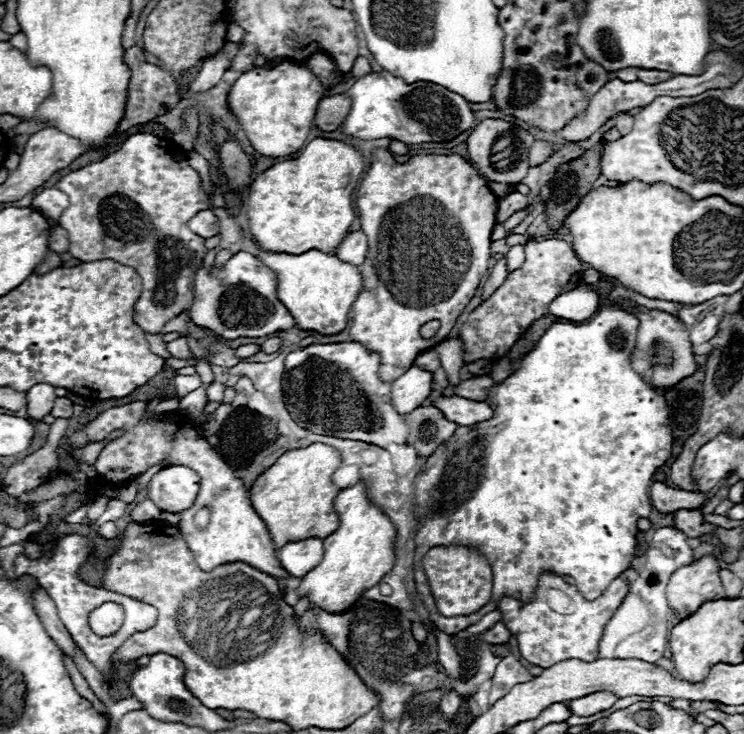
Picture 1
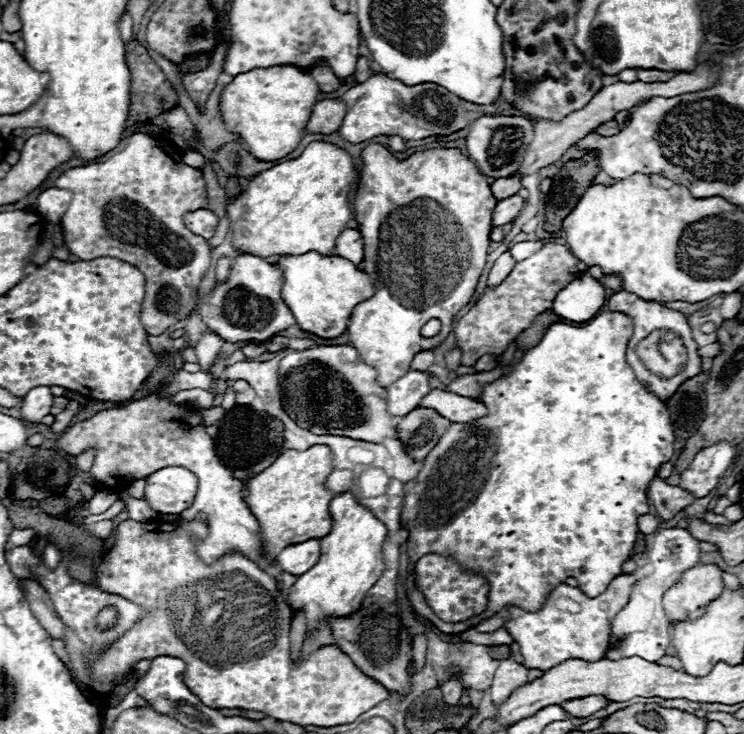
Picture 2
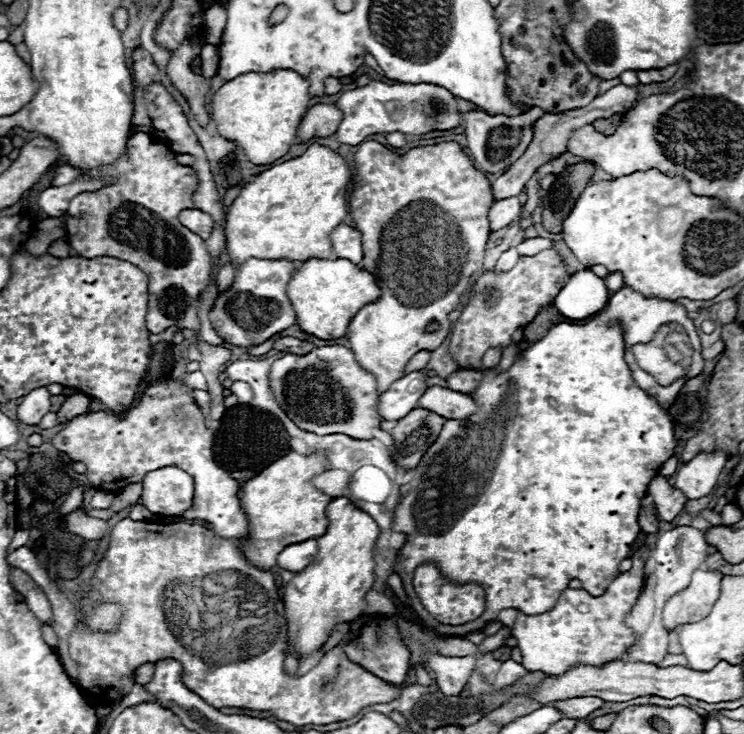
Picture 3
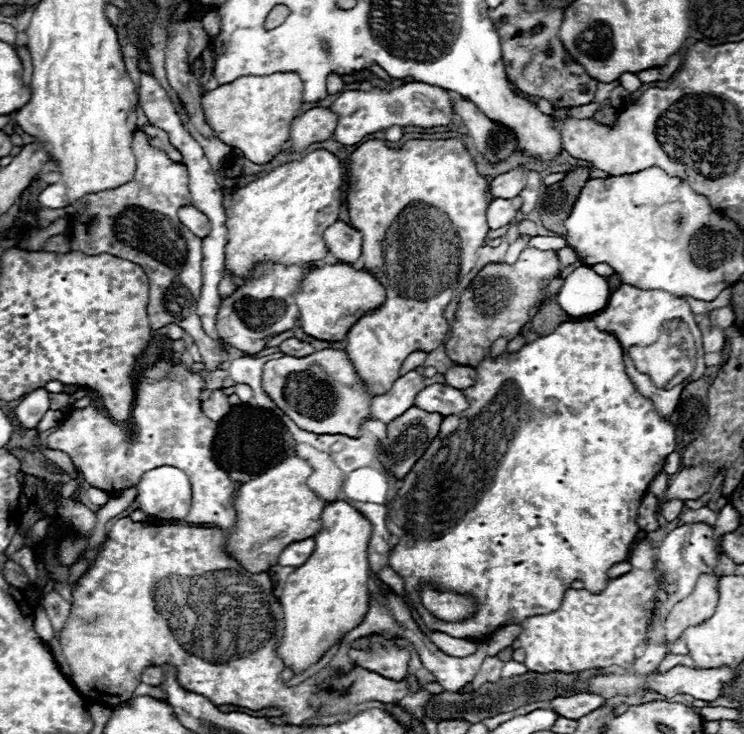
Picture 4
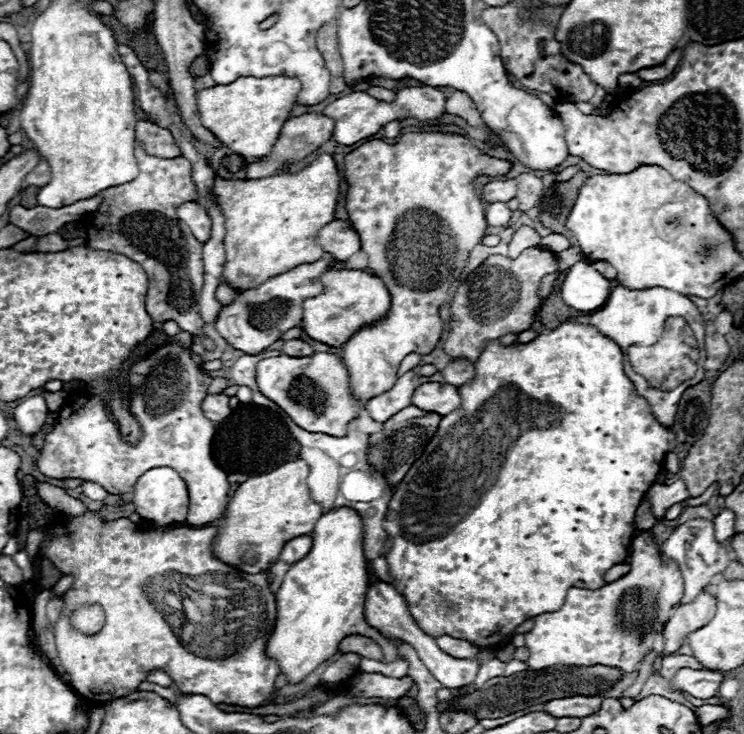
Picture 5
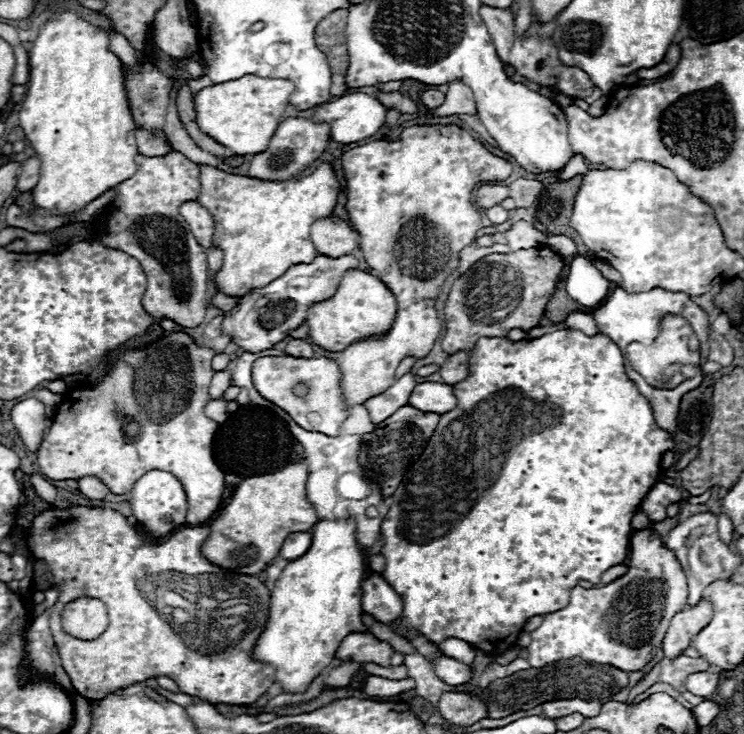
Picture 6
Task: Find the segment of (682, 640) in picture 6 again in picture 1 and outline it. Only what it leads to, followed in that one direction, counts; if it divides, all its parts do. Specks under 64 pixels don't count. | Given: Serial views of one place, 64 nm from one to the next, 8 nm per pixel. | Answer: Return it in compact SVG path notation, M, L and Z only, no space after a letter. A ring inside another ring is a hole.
M712 556L678 568L666 588L668 606L680 618L692 616L704 602L718 598L724 598L724 586L720 580L720 566Z

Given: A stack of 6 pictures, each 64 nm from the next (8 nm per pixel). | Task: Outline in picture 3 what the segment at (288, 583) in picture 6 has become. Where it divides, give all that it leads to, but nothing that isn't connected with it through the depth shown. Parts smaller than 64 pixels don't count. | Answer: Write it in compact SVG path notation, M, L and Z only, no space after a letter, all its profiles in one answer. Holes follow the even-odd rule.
M334 498L326 506L328 530L316 538L318 552L308 568L294 574L284 586L282 602L288 618L288 652L298 660L314 654L330 638L338 624L350 624L366 612L366 592L374 584L372 550L378 524L348 498Z

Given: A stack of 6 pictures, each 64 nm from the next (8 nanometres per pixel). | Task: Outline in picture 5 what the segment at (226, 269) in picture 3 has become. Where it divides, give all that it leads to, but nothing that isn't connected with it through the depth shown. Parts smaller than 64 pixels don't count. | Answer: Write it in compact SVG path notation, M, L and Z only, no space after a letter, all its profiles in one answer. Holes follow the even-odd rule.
M220 284L218 290L216 290L216 300L218 300L222 306L228 306L228 304L232 304L232 302L236 300L236 292L234 292L230 286Z

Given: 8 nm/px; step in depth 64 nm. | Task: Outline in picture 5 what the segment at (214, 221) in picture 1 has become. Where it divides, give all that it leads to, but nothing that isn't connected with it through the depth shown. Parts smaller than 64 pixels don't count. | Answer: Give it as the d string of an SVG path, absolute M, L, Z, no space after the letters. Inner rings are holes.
M186 202L186 204L182 204L182 206L178 208L178 218L184 220L184 222L190 226L190 230L192 230L192 234L194 234L194 238L196 238L198 242L206 244L206 242L210 240L212 220L210 220L206 208L202 208L202 206L196 204L196 202Z

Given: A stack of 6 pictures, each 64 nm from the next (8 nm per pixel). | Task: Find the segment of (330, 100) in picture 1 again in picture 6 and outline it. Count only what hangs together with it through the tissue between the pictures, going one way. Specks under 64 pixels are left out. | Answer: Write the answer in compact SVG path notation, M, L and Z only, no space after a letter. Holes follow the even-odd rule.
M286 118L284 122L280 122L280 126L276 128L274 136L268 142L268 148L264 152L258 152L252 156L250 160L250 170L248 174L252 178L258 180L294 180L298 178L314 160L318 160L330 140L330 128L328 124L314 124L308 118Z

